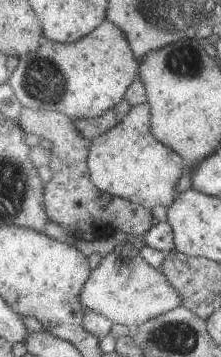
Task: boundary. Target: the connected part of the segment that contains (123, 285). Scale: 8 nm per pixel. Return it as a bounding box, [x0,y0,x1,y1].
[82,240,182,329]

